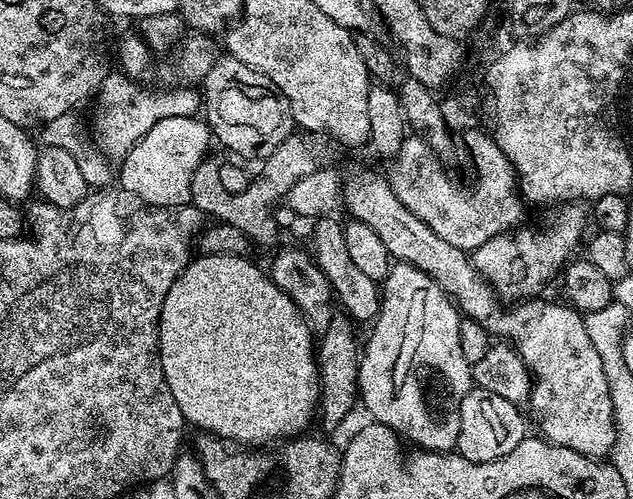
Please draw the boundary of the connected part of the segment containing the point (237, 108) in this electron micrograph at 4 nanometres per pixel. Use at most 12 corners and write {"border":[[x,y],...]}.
{"border":[[227,54],[202,82],[213,137],[267,161],[294,132],[266,74]]}

